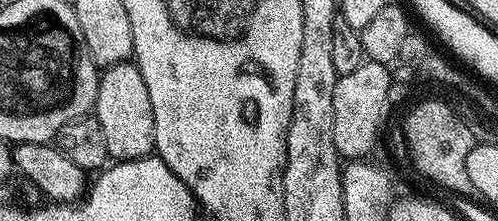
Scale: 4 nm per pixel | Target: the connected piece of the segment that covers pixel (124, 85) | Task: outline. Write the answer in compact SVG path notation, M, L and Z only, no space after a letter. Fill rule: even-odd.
M132 61L104 67L97 84L95 116L99 120L99 128L103 128L103 140L107 144L110 159L130 162L154 153L155 120L151 96L147 96L147 84L143 84L143 76Z

